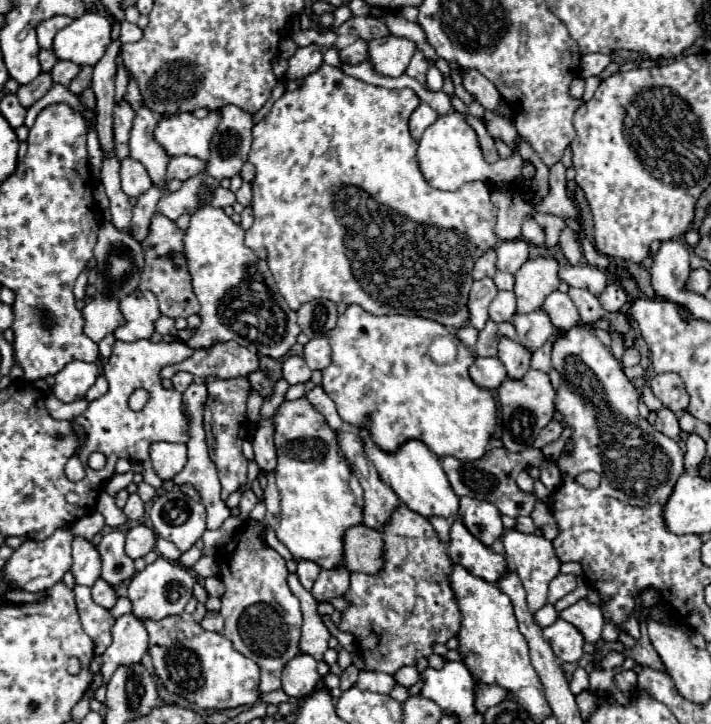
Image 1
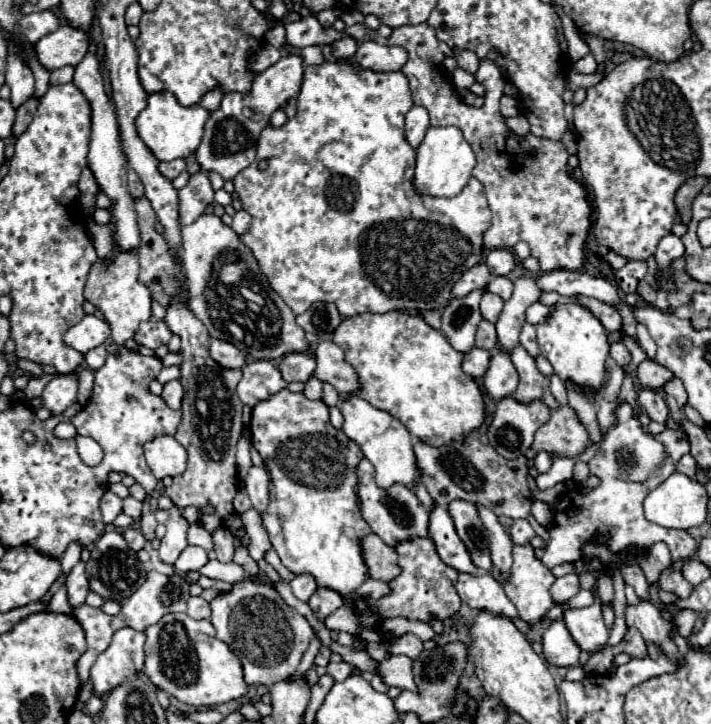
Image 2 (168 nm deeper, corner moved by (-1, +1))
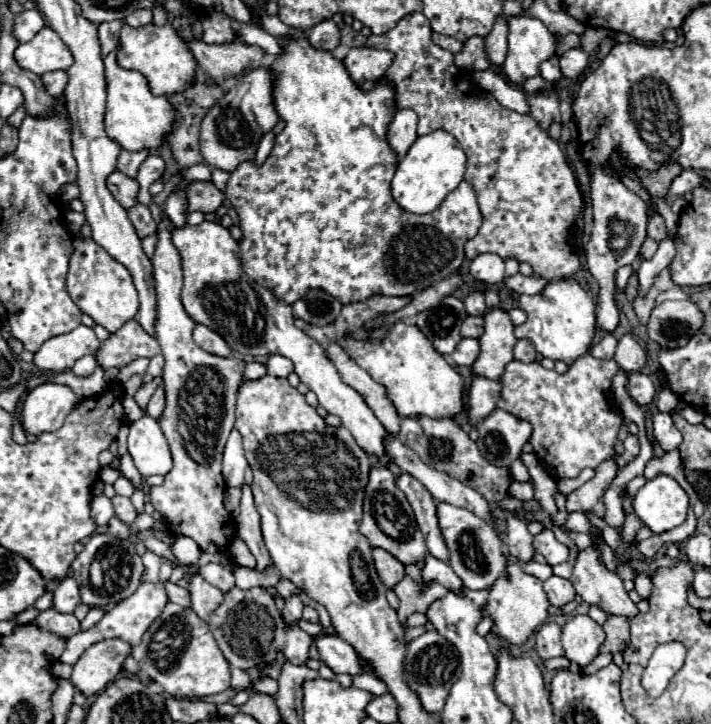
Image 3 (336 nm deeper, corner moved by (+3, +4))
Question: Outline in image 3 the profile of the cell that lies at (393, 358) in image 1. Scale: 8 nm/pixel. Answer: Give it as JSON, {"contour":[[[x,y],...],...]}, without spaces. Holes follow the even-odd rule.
{"contour":[[[396,322],[394,330],[390,330],[390,334],[376,344],[354,342],[354,338],[346,338],[344,350],[378,384],[386,386],[388,398],[394,402],[402,418],[408,418],[410,414],[450,418],[462,412],[462,376],[446,362],[442,354],[434,350],[432,342],[414,324]]]}

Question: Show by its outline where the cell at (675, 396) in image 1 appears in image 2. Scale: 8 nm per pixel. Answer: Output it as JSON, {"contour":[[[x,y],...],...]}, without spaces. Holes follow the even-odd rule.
{"contour":[[[646,359],[646,361],[642,361],[642,363],[638,365],[638,375],[636,375],[636,377],[640,379],[642,387],[660,391],[660,389],[664,389],[664,385],[666,385],[668,381],[674,379],[674,373],[672,373],[670,369],[666,369],[666,367],[662,367],[662,365],[658,365],[656,361]]]}

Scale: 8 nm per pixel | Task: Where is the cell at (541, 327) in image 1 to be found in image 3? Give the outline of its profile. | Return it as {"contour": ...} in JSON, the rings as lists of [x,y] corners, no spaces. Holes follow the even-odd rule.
{"contour":[[[518,340],[514,346],[514,358],[520,362],[534,362],[536,360],[536,350],[534,346],[530,346],[530,342],[526,340]]]}

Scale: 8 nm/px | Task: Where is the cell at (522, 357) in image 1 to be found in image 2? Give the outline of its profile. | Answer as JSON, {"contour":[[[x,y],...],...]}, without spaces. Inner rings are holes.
{"contour":[[[492,349],[490,353],[492,353],[492,361],[484,375],[484,387],[492,399],[502,399],[516,391],[518,371],[506,351]]]}

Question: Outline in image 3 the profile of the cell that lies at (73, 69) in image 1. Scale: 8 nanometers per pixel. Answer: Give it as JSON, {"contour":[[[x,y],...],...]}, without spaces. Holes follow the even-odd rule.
{"contour":[[[56,70],[56,72],[50,72],[50,74],[44,74],[42,76],[44,90],[50,96],[62,96],[64,94],[64,88],[66,88],[66,82],[68,82],[68,76],[66,76],[64,70]]]}

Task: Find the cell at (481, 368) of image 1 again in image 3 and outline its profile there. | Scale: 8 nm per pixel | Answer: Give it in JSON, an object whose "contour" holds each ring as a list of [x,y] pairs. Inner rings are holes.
{"contour":[[[462,338],[456,346],[456,350],[450,354],[450,358],[458,366],[472,366],[474,358],[478,358],[478,342],[472,338]]]}

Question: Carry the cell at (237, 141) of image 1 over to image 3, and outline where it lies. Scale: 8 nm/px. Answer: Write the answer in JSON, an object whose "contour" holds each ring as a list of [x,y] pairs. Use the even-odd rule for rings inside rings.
{"contour":[[[266,68],[250,70],[232,86],[232,90],[220,102],[216,102],[216,106],[210,108],[210,112],[202,120],[200,140],[202,156],[212,168],[234,172],[242,162],[254,160],[260,138],[278,122],[278,114],[270,98],[270,82],[272,76]]]}

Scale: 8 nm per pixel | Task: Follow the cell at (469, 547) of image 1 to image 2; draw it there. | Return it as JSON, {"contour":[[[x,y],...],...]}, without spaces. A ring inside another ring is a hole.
{"contour":[[[436,505],[436,509],[430,513],[428,533],[430,533],[430,537],[434,537],[438,555],[442,557],[442,561],[446,565],[456,569],[458,573],[472,573],[474,575],[474,573],[480,571],[474,565],[466,545],[458,537],[456,529],[454,529],[454,521],[452,521],[450,513],[444,507]]]}

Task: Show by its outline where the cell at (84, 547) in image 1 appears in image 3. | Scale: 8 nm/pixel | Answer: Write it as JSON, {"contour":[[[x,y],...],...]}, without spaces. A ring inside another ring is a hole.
{"contour":[[[66,576],[58,588],[54,590],[54,604],[52,608],[56,612],[62,612],[62,614],[74,614],[76,606],[80,604],[80,594],[78,594],[78,584],[74,582],[72,576]]]}

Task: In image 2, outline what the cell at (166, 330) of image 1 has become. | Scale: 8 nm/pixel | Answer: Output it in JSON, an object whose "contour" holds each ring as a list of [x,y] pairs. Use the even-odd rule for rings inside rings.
{"contour":[[[146,321],[140,325],[140,331],[134,335],[134,339],[144,345],[144,347],[160,347],[164,343],[168,343],[172,337],[172,331],[168,329],[168,325],[164,321]]]}

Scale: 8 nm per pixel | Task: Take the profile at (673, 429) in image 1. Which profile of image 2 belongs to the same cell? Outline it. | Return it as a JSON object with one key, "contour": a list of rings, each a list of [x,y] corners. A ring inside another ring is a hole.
{"contour":[[[642,389],[640,395],[638,395],[638,401],[646,409],[646,413],[650,415],[652,421],[666,423],[666,419],[670,417],[670,411],[666,407],[666,401],[664,401],[662,393],[654,393],[652,389]]]}

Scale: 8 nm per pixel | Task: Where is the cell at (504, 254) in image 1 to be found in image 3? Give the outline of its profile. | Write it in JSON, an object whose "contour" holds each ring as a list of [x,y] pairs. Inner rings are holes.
{"contour":[[[480,254],[470,262],[470,276],[486,284],[500,284],[504,280],[504,260],[498,254]]]}

